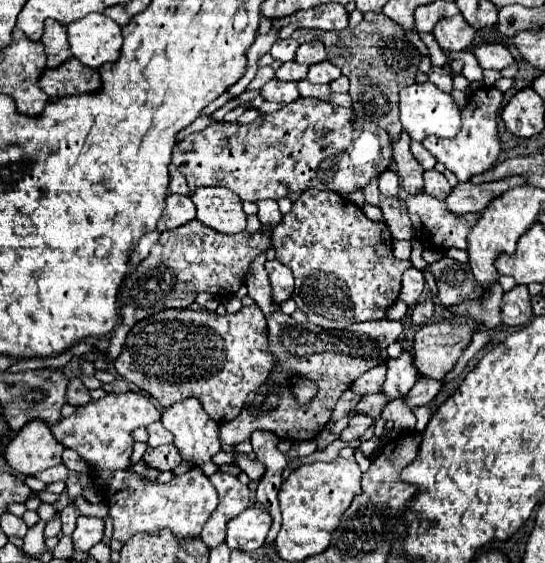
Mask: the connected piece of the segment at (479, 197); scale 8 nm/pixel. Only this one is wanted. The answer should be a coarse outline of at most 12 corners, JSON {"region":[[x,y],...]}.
{"region":[[525,177],[459,183],[445,199],[453,213],[479,213]]}

